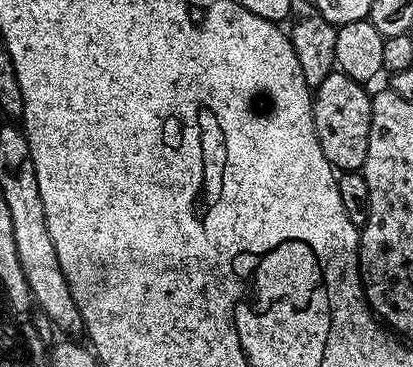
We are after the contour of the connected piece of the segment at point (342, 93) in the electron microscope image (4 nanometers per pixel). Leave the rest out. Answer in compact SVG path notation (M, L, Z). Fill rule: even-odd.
M332 72L313 91L313 119L315 120L315 136L319 136L319 148L323 148L323 156L338 172L357 172L367 160L367 140L371 136L371 104L370 91L362 83L351 80L351 76L340 72Z

